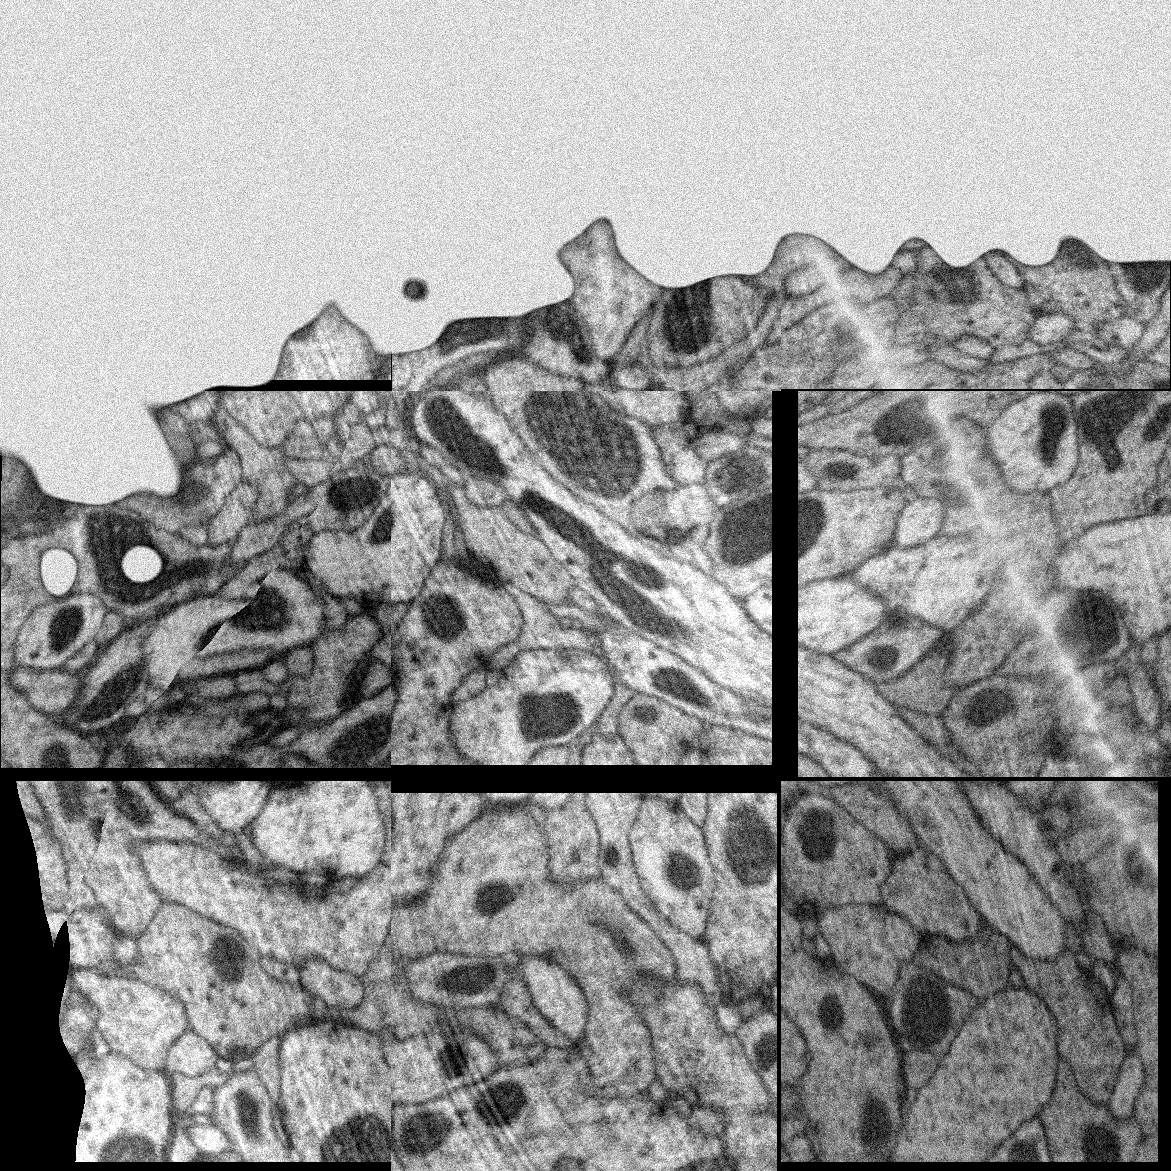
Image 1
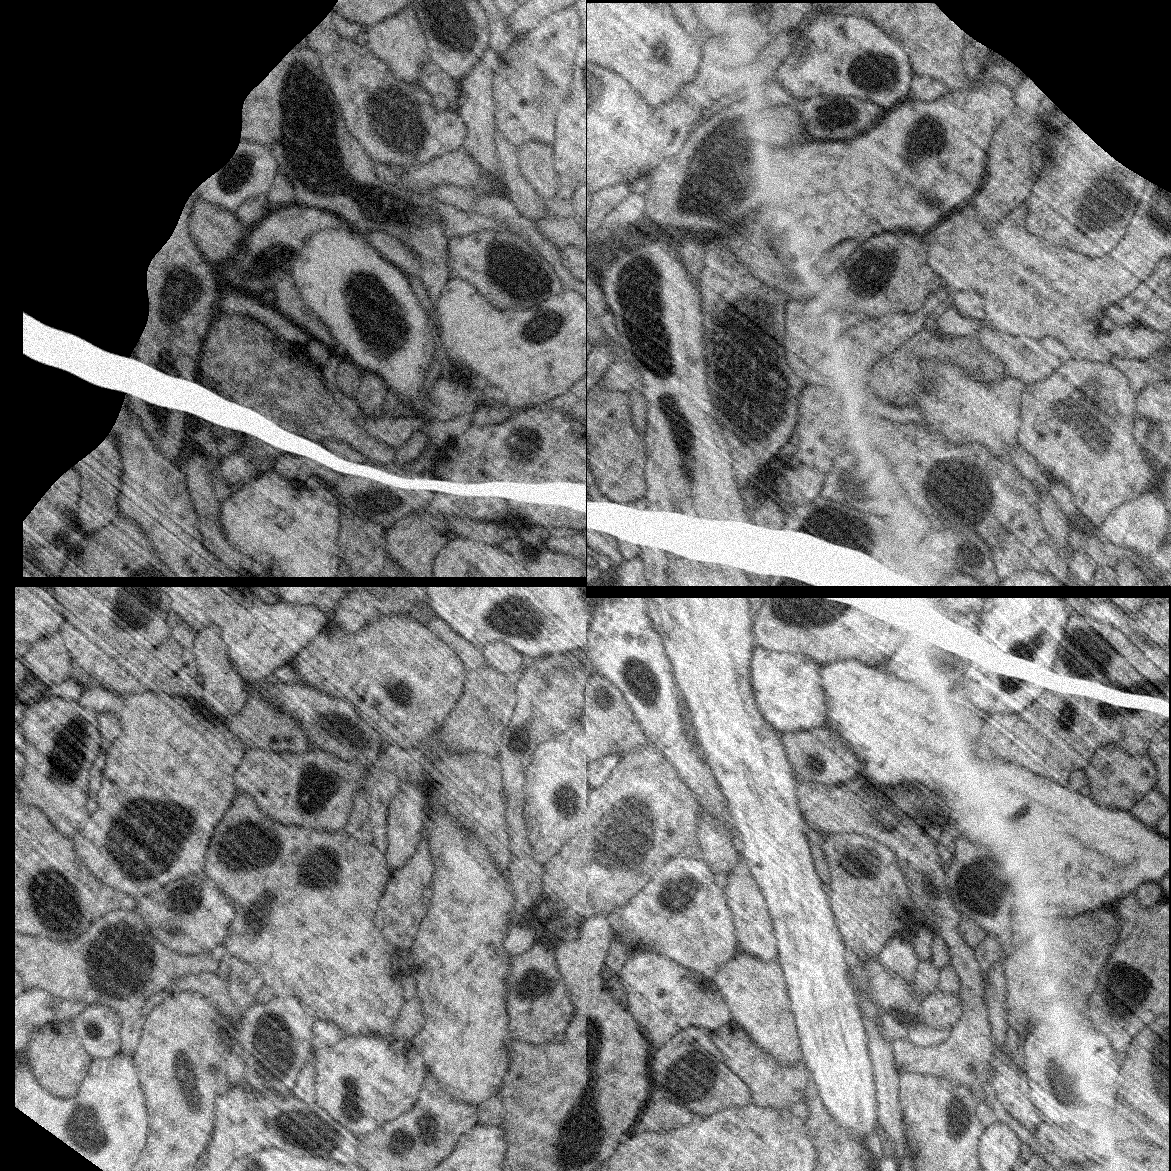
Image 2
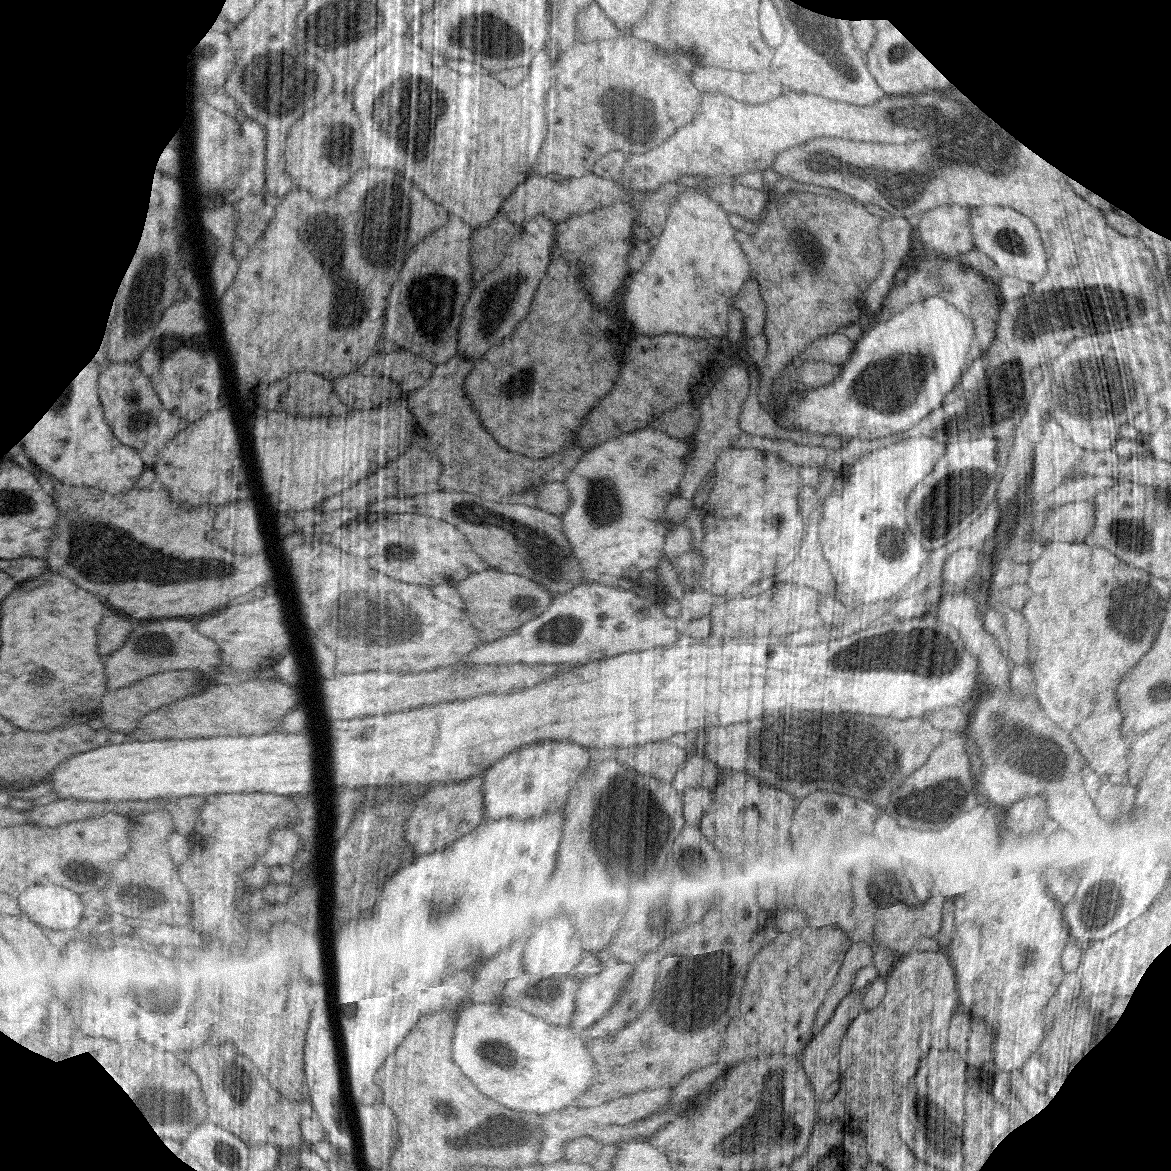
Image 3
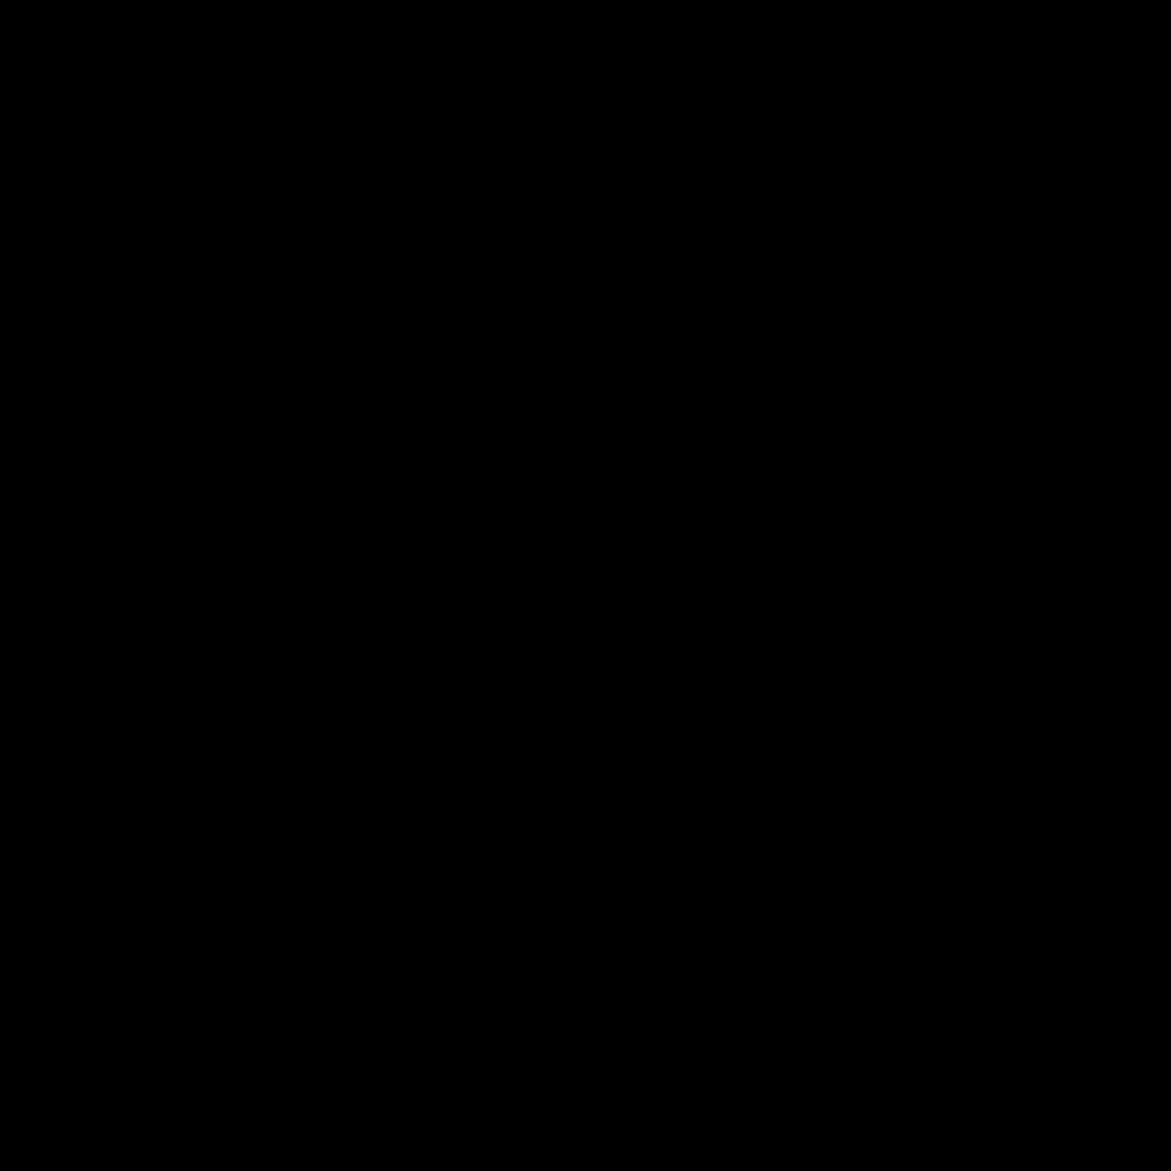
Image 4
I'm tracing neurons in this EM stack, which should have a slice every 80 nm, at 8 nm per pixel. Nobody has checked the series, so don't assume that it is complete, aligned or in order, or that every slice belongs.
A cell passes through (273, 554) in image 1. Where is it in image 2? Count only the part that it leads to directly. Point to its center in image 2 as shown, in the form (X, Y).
(389, 247)

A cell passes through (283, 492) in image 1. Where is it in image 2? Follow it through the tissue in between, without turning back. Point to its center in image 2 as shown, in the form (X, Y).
(478, 113)

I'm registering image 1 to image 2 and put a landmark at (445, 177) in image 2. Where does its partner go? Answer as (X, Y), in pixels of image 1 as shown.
(245, 506)

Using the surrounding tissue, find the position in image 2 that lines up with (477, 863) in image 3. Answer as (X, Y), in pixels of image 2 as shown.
(851, 718)

